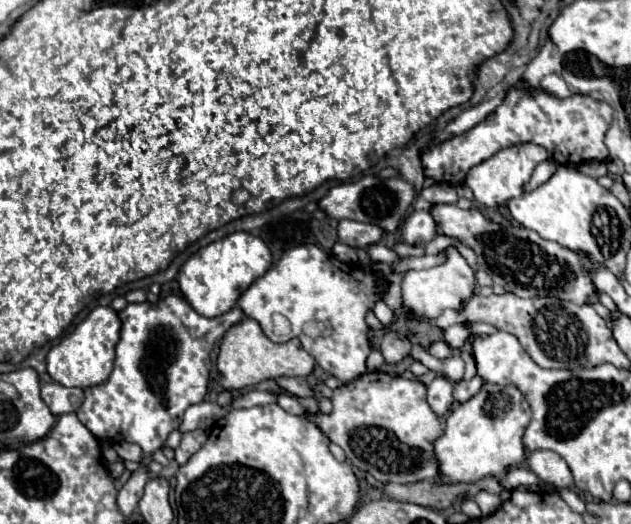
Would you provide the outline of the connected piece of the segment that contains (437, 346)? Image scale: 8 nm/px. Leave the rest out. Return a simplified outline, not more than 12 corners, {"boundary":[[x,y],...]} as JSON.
{"boundary":[[443,341],[430,345],[428,351],[439,359],[451,356],[448,345]]}

